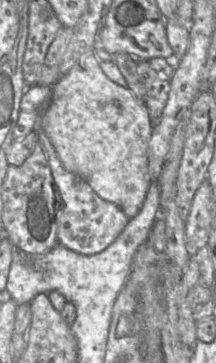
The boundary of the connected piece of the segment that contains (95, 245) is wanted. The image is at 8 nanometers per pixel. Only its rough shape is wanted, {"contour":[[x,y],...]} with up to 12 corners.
{"contour":[[37,106],[33,132],[55,185],[58,244],[81,255],[108,248],[130,219],[67,171]]}

